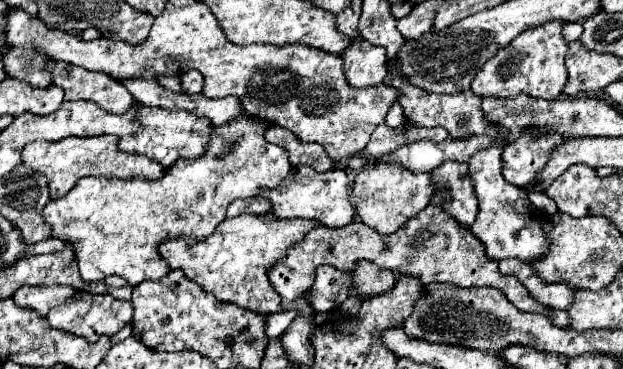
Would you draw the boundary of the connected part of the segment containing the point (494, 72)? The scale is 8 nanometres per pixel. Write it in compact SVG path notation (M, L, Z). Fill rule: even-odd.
M551 20L521 32L509 42L509 46L499 48L499 52L483 64L471 82L471 90L479 96L495 98L513 98L517 94L527 94L543 100L557 100L567 82L565 54L569 44L563 38L563 26L563 20Z

